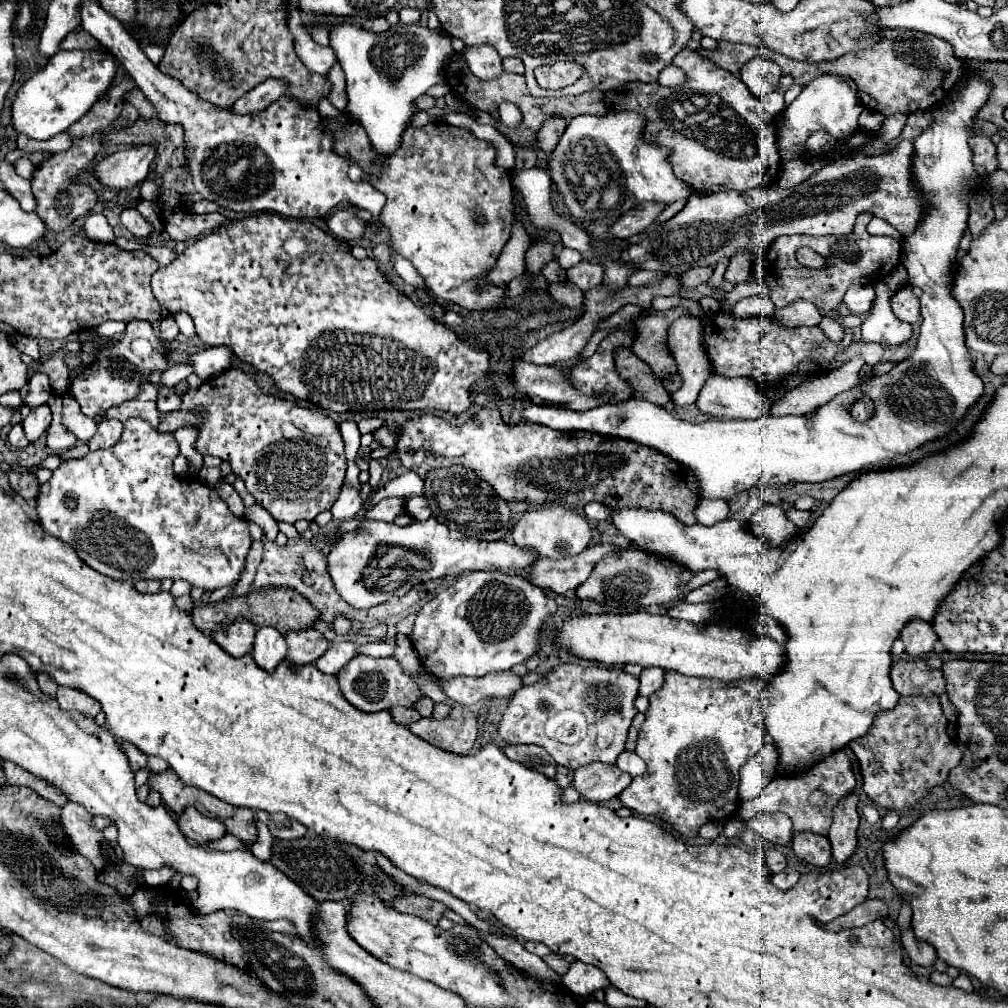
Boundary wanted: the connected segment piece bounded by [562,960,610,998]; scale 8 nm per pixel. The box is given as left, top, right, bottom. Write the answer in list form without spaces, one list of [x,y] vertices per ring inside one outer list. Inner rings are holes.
[[[578,960],[570,964],[566,976],[562,978],[562,984],[580,996],[590,996],[594,990],[600,990],[604,986],[610,986],[608,980],[604,980],[602,972],[596,972],[596,968],[588,968],[588,964],[580,964]]]

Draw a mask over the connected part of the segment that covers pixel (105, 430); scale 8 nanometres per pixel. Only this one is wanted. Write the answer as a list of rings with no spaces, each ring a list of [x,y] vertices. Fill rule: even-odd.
[[[108,419],[108,422],[98,424],[96,436],[88,442],[88,448],[94,450],[106,450],[112,448],[120,439],[123,431],[123,423],[116,419]]]

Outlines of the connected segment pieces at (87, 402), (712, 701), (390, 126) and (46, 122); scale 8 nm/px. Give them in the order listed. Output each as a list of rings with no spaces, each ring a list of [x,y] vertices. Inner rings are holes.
[[[132,320],[132,322],[128,322],[122,340],[104,344],[100,348],[96,360],[90,364],[90,368],[86,368],[84,372],[80,372],[74,378],[74,382],[70,386],[70,394],[78,400],[82,412],[88,418],[94,418],[96,414],[108,410],[110,406],[132,400],[136,396],[136,392],[140,390],[140,384],[146,382],[146,374],[152,368],[160,368],[160,370],[168,368],[166,348],[162,346],[160,338],[154,334],[150,322]]]
[[[666,672],[666,680],[664,680],[664,686],[654,692],[650,696],[650,708],[646,710],[646,722],[638,734],[638,744],[636,744],[636,754],[646,762],[648,770],[644,776],[638,776],[630,782],[628,788],[624,788],[620,792],[620,802],[638,812],[638,814],[644,814],[644,816],[660,816],[664,822],[668,822],[670,826],[674,826],[682,836],[688,836],[688,838],[694,838],[698,836],[698,828],[710,820],[718,820],[722,818],[724,814],[732,814],[736,812],[740,800],[738,800],[738,770],[742,768],[742,764],[754,756],[760,746],[762,746],[762,740],[766,736],[766,722],[764,722],[764,714],[762,714],[762,692],[766,688],[766,682],[762,680],[738,680],[738,682],[720,682],[720,680],[708,680],[708,678],[688,678],[688,676],[682,676],[678,672]]]
[[[338,24],[330,30],[330,48],[336,52],[336,58],[346,74],[346,92],[348,92],[348,108],[346,114],[364,126],[364,130],[370,136],[372,148],[380,152],[382,156],[392,154],[400,146],[400,136],[406,128],[406,124],[414,118],[418,112],[414,108],[414,100],[422,96],[430,86],[444,80],[444,66],[446,60],[452,56],[452,44],[450,36],[442,28],[426,28],[418,24],[394,24],[390,30],[376,34],[368,32],[356,24]]]
[[[60,50],[52,56],[44,70],[36,72],[16,92],[12,102],[12,126],[18,134],[32,140],[50,140],[70,124],[80,120],[88,108],[106,92],[116,76],[116,60],[108,52],[96,50]]]

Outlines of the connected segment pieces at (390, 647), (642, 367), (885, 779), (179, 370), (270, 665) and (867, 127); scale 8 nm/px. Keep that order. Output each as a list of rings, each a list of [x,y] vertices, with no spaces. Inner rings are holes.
[[[394,638],[374,640],[374,642],[368,642],[368,644],[362,644],[358,654],[360,656],[370,656],[370,658],[384,658],[384,656],[392,656],[394,648],[396,648],[396,640]]]
[[[626,348],[620,350],[616,354],[616,366],[618,366],[620,376],[624,376],[626,380],[632,382],[632,386],[636,390],[634,396],[646,398],[660,406],[668,404],[670,394],[664,390],[662,380],[656,378],[652,368],[646,362],[642,362],[632,350],[626,350]]]
[[[900,696],[896,708],[882,710],[876,714],[872,728],[866,732],[866,736],[852,740],[848,746],[856,754],[860,762],[860,772],[864,786],[862,790],[872,798],[872,802],[886,810],[904,810],[912,804],[916,804],[920,798],[924,798],[934,786],[944,784],[948,778],[948,772],[960,764],[962,752],[960,748],[948,738],[946,734],[946,716],[940,706],[938,696]]]
[[[172,364],[160,378],[160,384],[166,388],[174,388],[178,382],[186,380],[192,374],[192,368],[188,368],[186,364]]]
[[[260,628],[256,632],[256,644],[254,644],[254,660],[256,664],[266,670],[266,672],[274,672],[280,664],[280,660],[284,660],[284,652],[286,652],[286,642],[284,636],[274,630],[274,628]]]
[[[864,110],[862,114],[860,114],[860,130],[864,130],[866,134],[876,134],[878,132],[878,128],[880,128],[880,124],[884,122],[884,118],[886,116],[882,116],[880,112],[872,112],[872,114],[868,114],[868,110]]]

